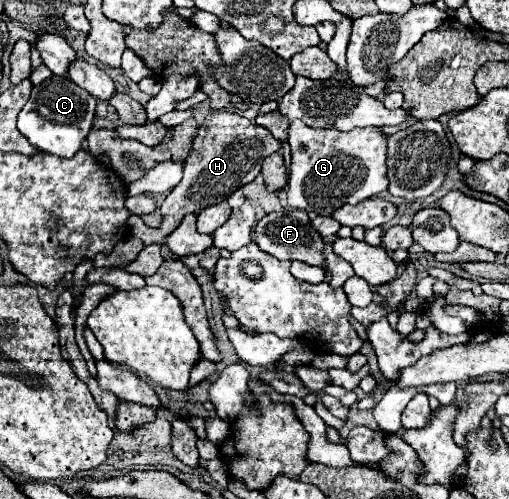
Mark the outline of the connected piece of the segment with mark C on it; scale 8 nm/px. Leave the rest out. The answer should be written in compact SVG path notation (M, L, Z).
M50 76L40 86L32 88L28 104L24 104L18 114L18 130L38 150L60 158L72 158L78 150L82 150L82 144L92 130L94 118L96 98L88 90L80 88L66 76Z

